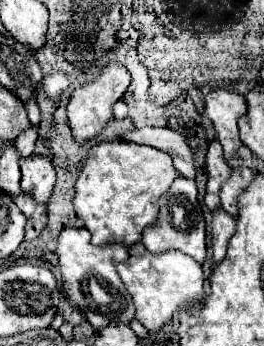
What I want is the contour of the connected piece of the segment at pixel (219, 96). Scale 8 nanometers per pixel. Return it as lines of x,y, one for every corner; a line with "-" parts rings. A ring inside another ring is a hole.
229,90
209,92
205,98
205,112
217,130
217,140
223,146
225,158
231,160
233,154
243,146
239,138
237,122
247,112
245,98

